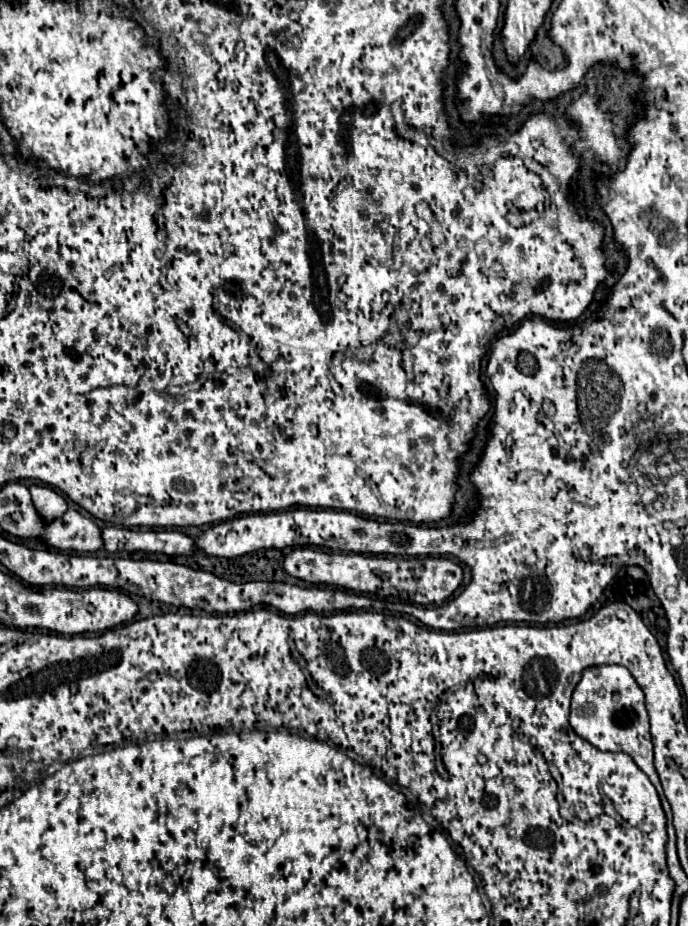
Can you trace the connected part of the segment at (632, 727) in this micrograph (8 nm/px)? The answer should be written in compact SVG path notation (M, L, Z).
M602 664L602 666L590 666L582 672L582 678L572 692L570 726L578 736L582 736L600 750L630 754L638 764L638 768L650 778L650 782L660 792L660 778L654 768L652 738L650 738L648 714L644 708L644 694L624 666Z

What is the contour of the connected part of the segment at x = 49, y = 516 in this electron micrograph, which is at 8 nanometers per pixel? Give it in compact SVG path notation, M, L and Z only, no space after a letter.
M30 486L30 494L32 494L34 508L38 516L44 520L44 524L50 524L52 520L60 518L68 510L66 500L48 486Z

